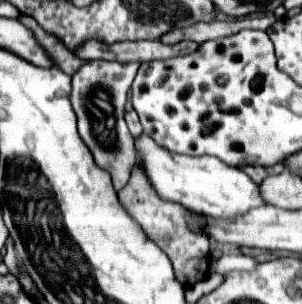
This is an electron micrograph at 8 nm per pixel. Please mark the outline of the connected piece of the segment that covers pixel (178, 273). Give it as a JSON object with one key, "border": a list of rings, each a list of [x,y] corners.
{"border":[[[137,161],[131,179],[125,185],[125,189],[119,191],[119,203],[125,207],[125,211],[141,225],[145,235],[171,259],[175,277],[183,283],[183,287],[189,287],[189,283],[197,283],[207,277],[209,273],[209,237],[201,229],[193,229],[187,221],[187,209],[183,209],[179,203],[161,201],[155,193],[153,185],[147,179],[147,173],[143,169],[143,163]]]}

